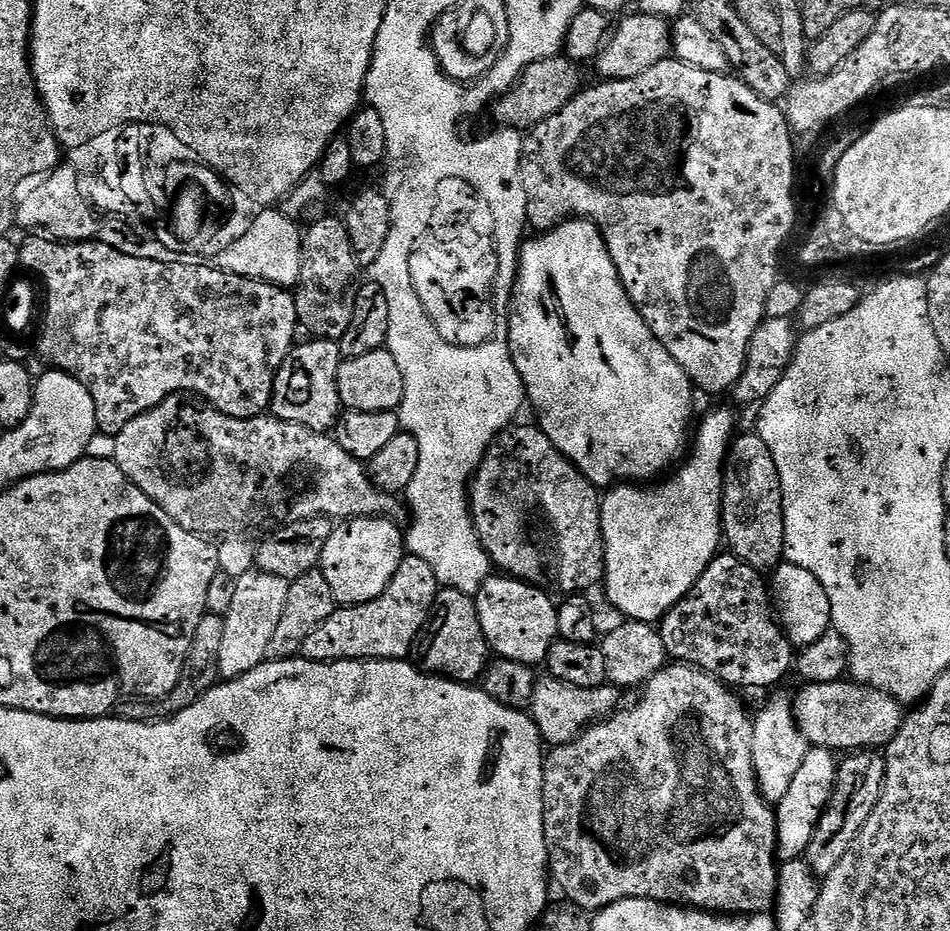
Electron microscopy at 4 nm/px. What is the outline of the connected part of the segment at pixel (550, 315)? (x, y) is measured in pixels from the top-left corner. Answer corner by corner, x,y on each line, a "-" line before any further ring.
562,220
543,234
536,234
533,240
528,238
523,241
518,257
516,283
512,285
512,303
508,305
508,345
514,366
526,389
527,403
533,404
540,415
538,427
544,431
546,438
550,438
550,442
554,442
556,449
597,488
607,490
621,482
648,482
653,478
663,477
685,455
690,444
690,425
693,423
692,379
686,374
686,370
682,370
682,366
678,366
678,362
674,362
674,358
670,358
666,346
662,346
662,342
654,338
650,326
632,305
631,298
622,286
618,270
610,258
610,250
600,233
600,227
592,220

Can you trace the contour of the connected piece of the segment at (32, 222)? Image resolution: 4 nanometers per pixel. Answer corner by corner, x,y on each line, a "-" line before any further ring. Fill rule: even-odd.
60,166
47,173
28,197
16,205
15,223
28,230
39,230
53,240
75,242
97,239
96,216
91,204
80,193
76,171
71,166
-
24,200
24,201
23,201
-
96,215
96,216
95,216

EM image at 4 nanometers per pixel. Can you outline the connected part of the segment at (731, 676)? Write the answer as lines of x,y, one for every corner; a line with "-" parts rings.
731,554
712,559
702,578
659,621
658,631
673,661
693,664
736,690
772,688
794,668
794,649
774,615
765,577

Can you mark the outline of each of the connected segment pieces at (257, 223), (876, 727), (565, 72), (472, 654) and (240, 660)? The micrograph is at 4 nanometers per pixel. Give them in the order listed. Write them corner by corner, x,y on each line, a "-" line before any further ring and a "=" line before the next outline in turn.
260,210
252,219
248,236
233,248
227,259
236,271
248,272
252,280
277,284
279,288
295,289
300,282
302,266
302,232
297,221
278,210
=
847,679
825,684
804,684
801,692
794,696
796,725
813,748
829,748
833,754
848,754
853,750
880,750
892,740
902,726
906,715
905,705
895,700
887,690
867,688
865,684
849,682
=
561,54
550,58
542,58
526,66
523,75
516,84
491,105
490,113
497,120
500,128
514,128
531,130
537,128
546,118
558,114
562,106
566,106
585,87
586,81
580,73
581,65
577,61
569,60
=
441,587
428,623
414,645
414,660
420,671
472,686
483,677
489,659
490,649
482,634
482,622
478,622
475,599
462,594
462,590
=
259,570
236,577
234,603
224,617
222,647
218,649
218,670
224,680
233,680
268,660
266,646
270,646
270,637
278,627
282,610
286,610
288,586
289,581

